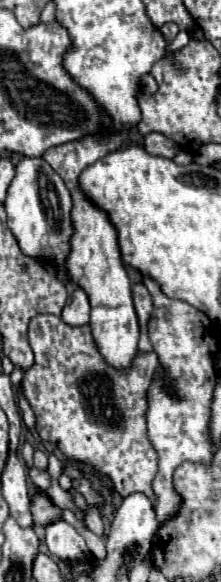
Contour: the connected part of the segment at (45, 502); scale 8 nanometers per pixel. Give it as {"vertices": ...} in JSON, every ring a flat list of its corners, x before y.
{"vertices":[[36,492,32,502,30,502,30,510,32,510,32,518,34,518,34,524,46,528,58,520,62,520,62,508,58,508,52,498,48,494,42,494,42,492]]}

